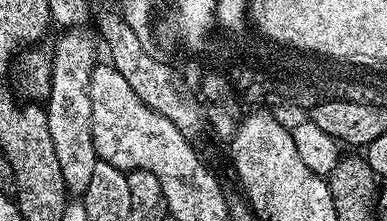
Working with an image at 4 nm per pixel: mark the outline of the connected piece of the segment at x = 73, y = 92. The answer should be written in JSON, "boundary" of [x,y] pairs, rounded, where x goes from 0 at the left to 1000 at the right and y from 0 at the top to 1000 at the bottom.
{"boundary":[[[186,136],[147,176],[137,222],[132,425],[121,443],[124,561],[140,670],[152,701],[178,697],[183,733],[207,769],[235,783],[243,656],[233,633],[238,448],[222,403],[230,330],[248,294],[235,172]]]}

